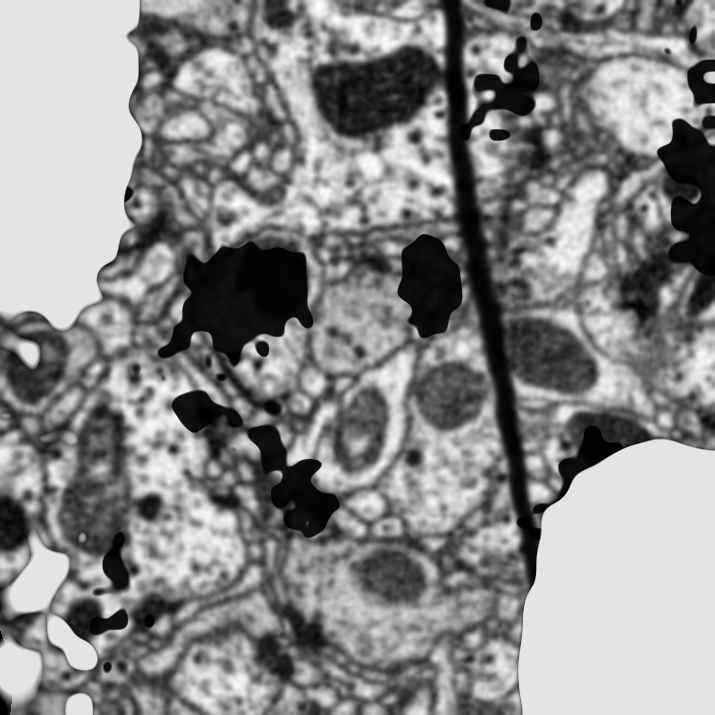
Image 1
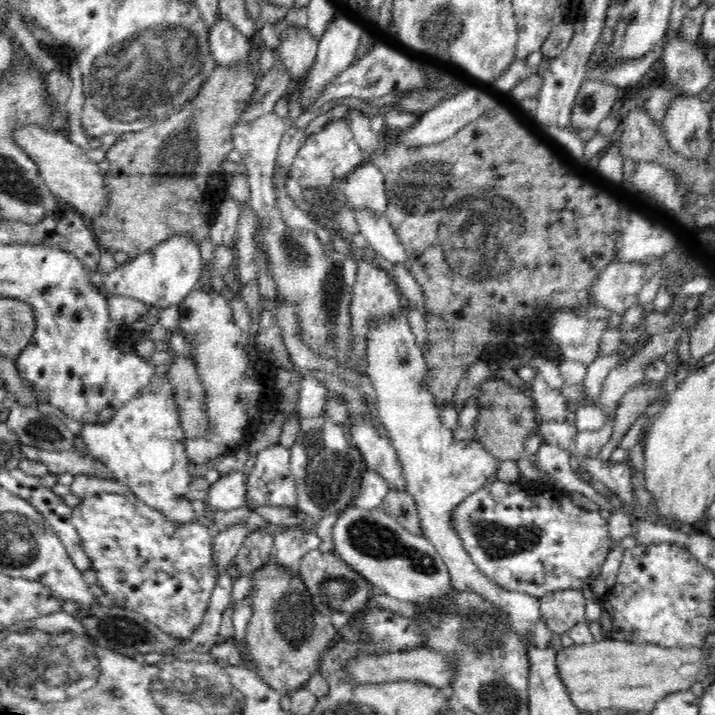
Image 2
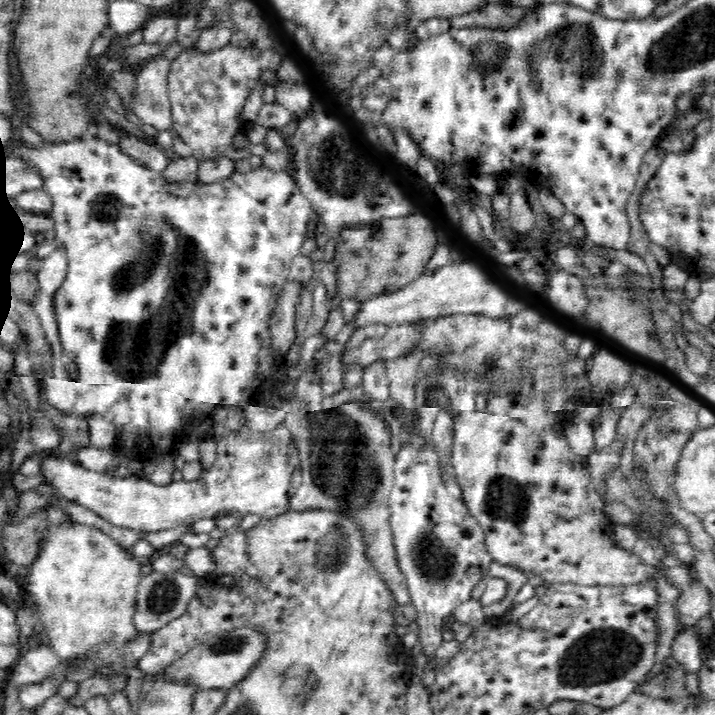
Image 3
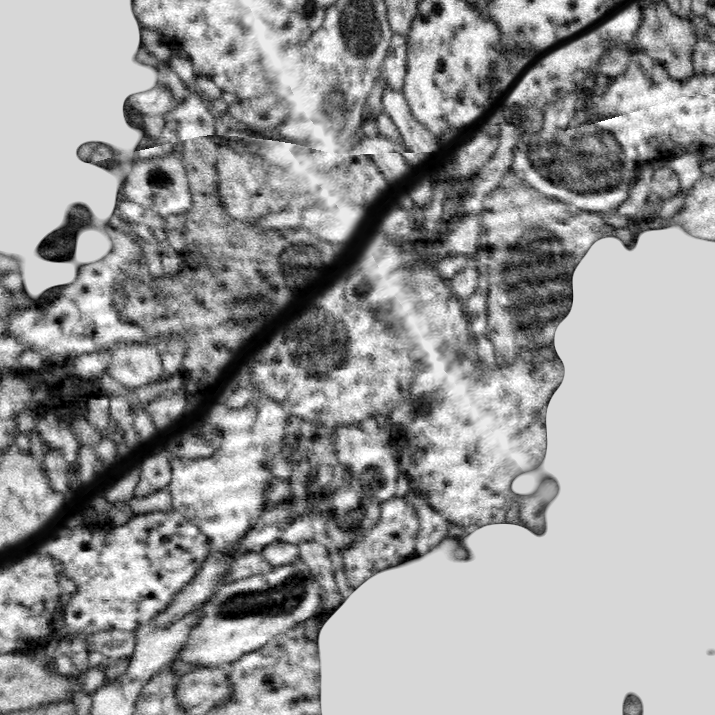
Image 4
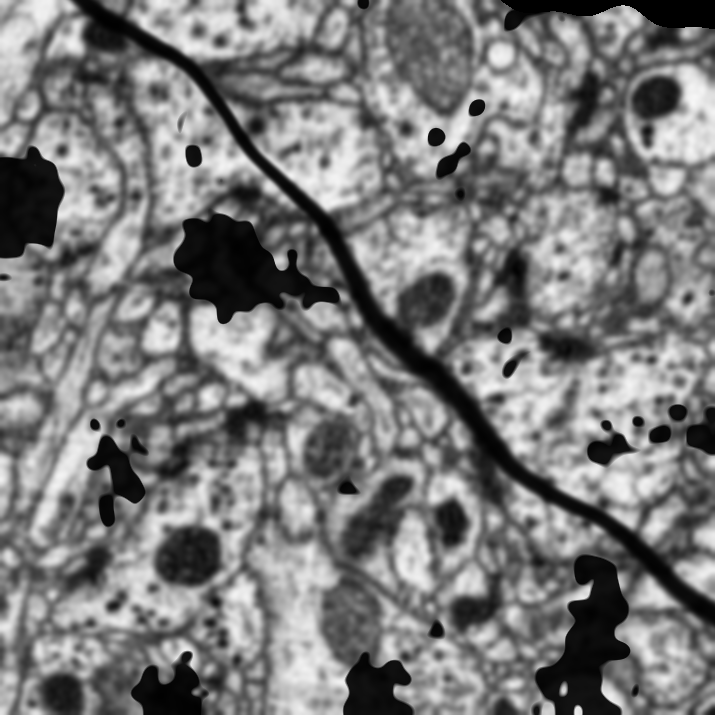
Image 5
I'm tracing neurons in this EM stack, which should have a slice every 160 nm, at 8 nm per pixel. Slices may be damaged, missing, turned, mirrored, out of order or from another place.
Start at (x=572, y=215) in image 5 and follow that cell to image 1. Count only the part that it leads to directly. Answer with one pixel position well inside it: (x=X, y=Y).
(x=230, y=135)

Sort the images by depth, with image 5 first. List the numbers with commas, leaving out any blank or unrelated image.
5, 3, 1, 4, 2

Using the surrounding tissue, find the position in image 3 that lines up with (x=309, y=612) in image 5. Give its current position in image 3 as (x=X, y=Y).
(x=377, y=544)

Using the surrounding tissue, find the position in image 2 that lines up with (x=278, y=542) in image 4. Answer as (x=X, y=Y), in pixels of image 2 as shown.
(x=397, y=514)

